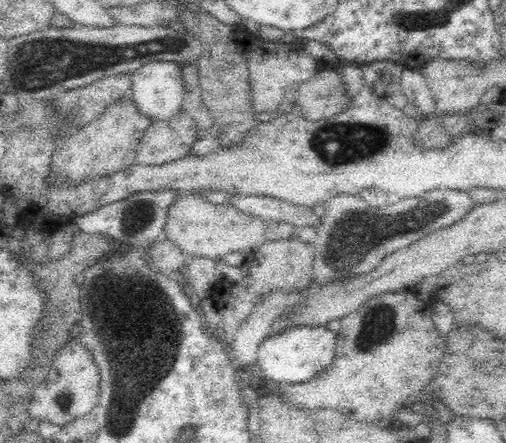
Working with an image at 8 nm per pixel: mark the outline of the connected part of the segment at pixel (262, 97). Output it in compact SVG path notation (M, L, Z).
M268 44L266 48L252 51L248 61L250 89L252 89L251 106L254 113L277 113L286 89L295 84L308 82L322 68L322 64L312 56L308 56L304 50L288 48L288 44L278 44L276 52L272 52L274 50L272 44Z

